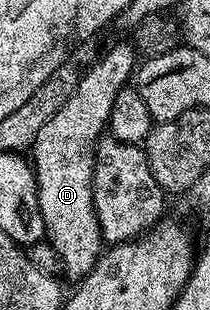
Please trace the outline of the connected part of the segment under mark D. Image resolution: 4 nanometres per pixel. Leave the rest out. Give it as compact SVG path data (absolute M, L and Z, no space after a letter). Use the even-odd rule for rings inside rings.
M131 44L112 45L92 66L86 68L80 74L80 82L74 91L74 95L70 95L70 99L66 99L66 103L62 103L62 107L58 111L58 115L54 115L54 119L50 119L50 123L46 123L46 127L42 127L42 131L38 131L38 139L34 139L30 150L30 164L32 172L36 174L36 186L38 187L38 207L42 211L42 223L44 224L44 235L50 244L54 247L54 251L58 251L60 263L63 272L69 273L75 279L82 279L95 267L97 261L102 256L102 238L100 236L100 228L98 227L98 215L94 211L94 195L92 194L92 180L94 179L94 171L96 170L96 143L100 140L102 134L108 129L108 120L110 119L110 111L114 107L114 99L118 99L118 91L122 91L133 80L134 70L138 65L138 54Z

